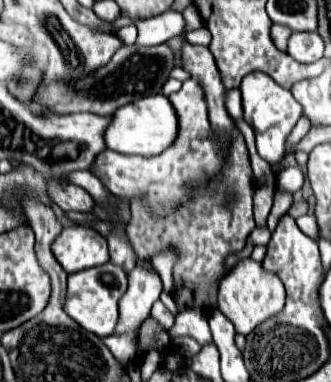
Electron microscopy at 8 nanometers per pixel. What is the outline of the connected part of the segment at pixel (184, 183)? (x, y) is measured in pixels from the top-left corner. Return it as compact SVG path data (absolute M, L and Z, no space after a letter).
M190 78L182 84L182 88L168 96L178 112L178 140L162 154L142 158L142 156L124 156L114 150L102 152L98 156L98 172L102 172L100 180L114 192L114 196L122 200L130 200L132 196L146 196L148 204L164 214L168 208L178 204L188 196L192 186L198 186L208 176L216 174L222 164L222 156L226 154L226 140L210 132L208 122L208 106L206 98L200 92L200 82Z

